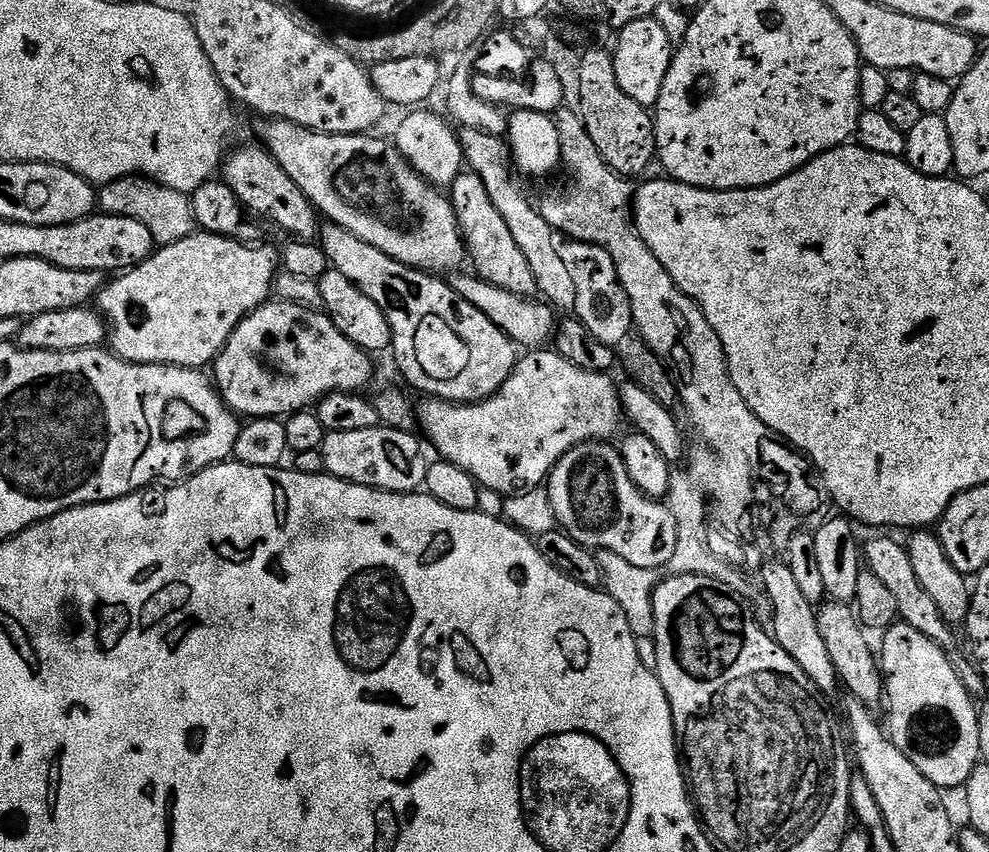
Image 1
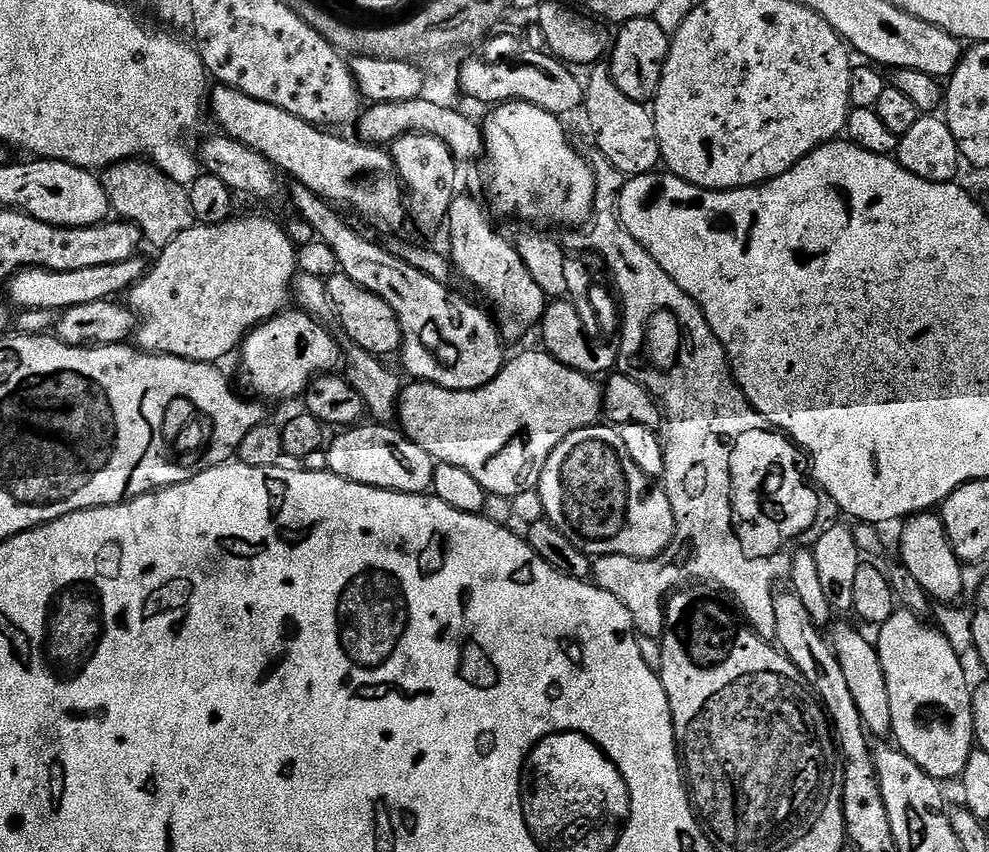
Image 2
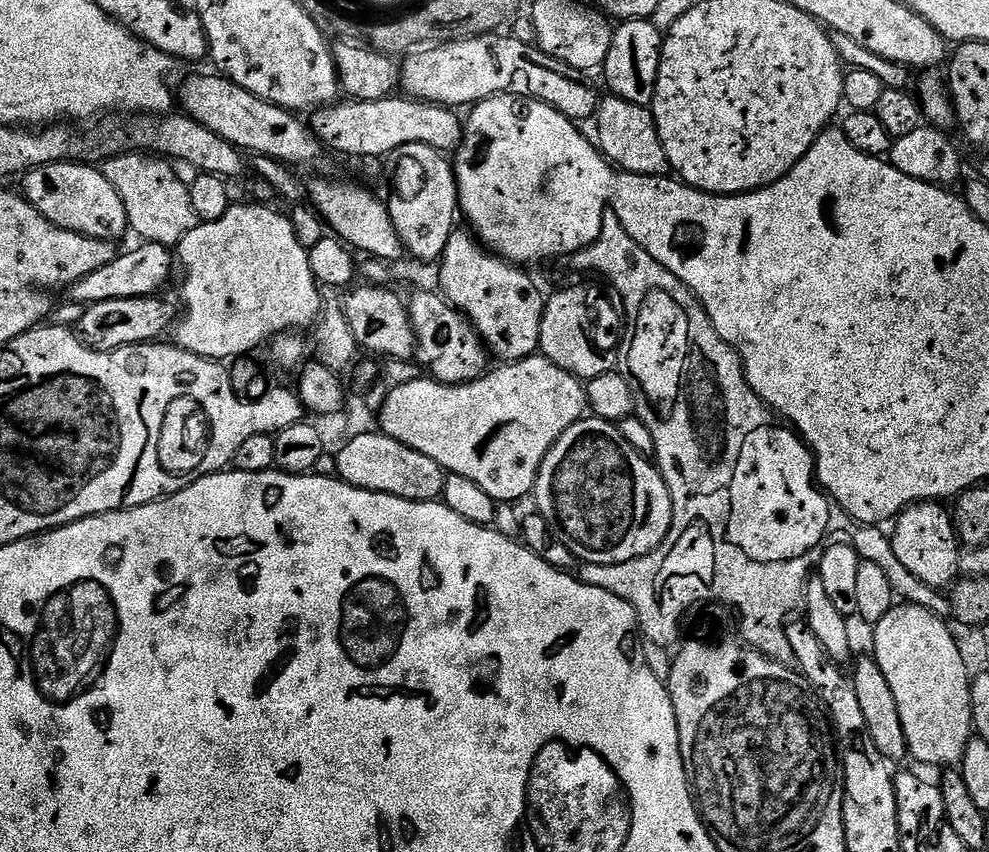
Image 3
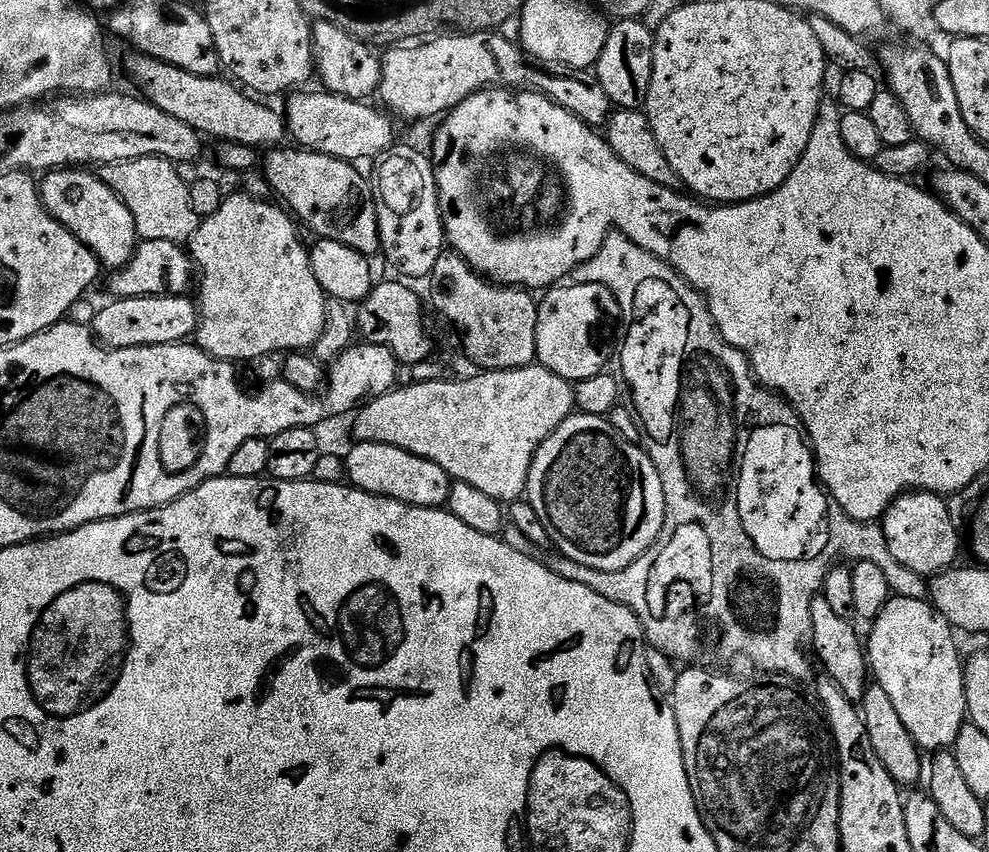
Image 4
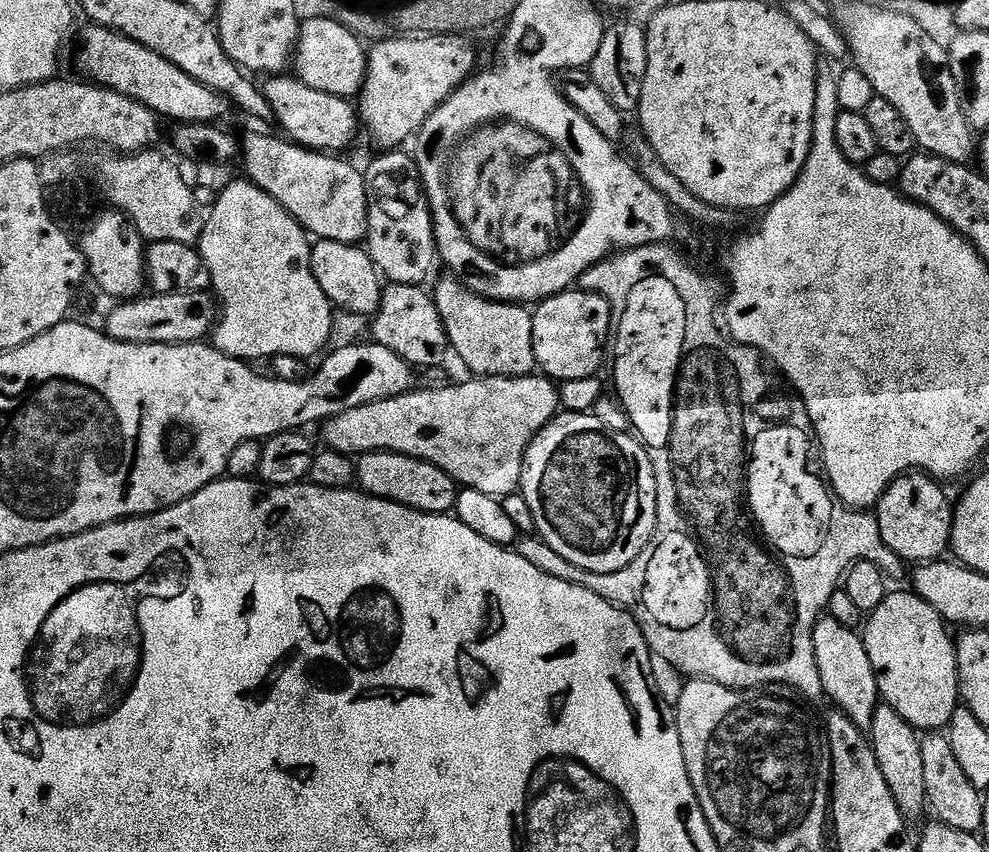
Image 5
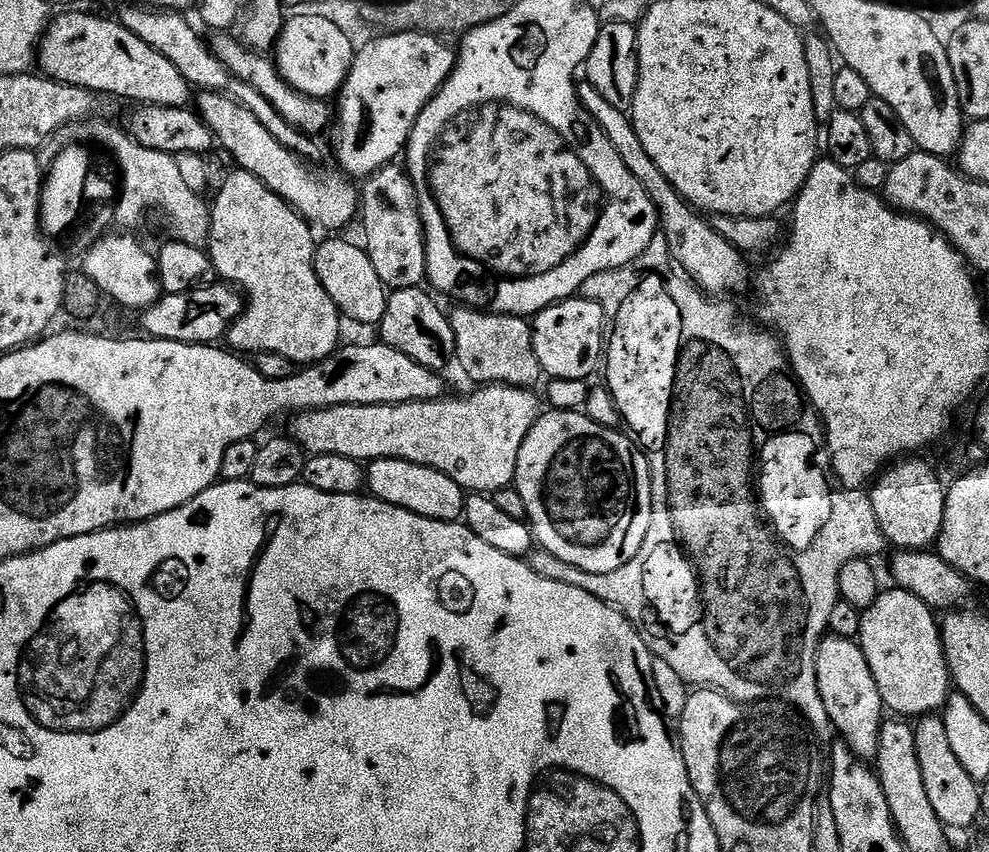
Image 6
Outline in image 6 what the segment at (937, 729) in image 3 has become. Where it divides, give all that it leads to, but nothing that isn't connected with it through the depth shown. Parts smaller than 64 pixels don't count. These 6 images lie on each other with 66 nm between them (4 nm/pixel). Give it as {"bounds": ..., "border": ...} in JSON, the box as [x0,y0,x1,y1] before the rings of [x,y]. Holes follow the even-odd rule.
{"bounds":[858,588,950,718],"border":[[[889,588],[889,592],[888,589],[881,591],[880,597],[870,607],[863,609],[858,635],[870,674],[874,674],[874,682],[878,682],[878,694],[882,694],[885,709],[900,718],[919,718],[939,713],[950,695],[948,659],[944,656],[944,644],[940,641],[940,624],[932,617],[935,616],[933,609],[926,602],[914,598],[914,594],[904,588]]]}

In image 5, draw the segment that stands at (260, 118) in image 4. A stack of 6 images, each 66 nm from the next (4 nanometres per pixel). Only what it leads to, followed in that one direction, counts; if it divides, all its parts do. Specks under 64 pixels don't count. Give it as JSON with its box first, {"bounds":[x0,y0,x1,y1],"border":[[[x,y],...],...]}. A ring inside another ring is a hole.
{"bounds":[76,26,230,124],"border":[[[88,26],[80,36],[80,53],[76,56],[76,64],[85,72],[83,75],[91,83],[99,84],[102,88],[112,88],[118,94],[142,102],[165,121],[176,120],[175,122],[180,124],[215,124],[223,121],[223,116],[227,114],[228,108],[230,109],[229,101],[202,86],[202,82],[194,82],[194,78],[178,70],[174,62],[166,62],[166,58],[154,54],[154,50],[110,28]]]}

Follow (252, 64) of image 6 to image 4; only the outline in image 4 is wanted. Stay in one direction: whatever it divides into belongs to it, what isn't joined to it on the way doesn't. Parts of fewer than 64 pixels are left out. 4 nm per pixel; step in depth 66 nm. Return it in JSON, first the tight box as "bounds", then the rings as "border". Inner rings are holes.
{"bounds":[282,90,397,162],"border":[[[297,90],[287,97],[288,105],[282,108],[282,115],[286,121],[286,132],[292,136],[301,149],[318,154],[326,154],[330,158],[347,160],[349,162],[361,162],[360,160],[375,161],[382,153],[389,151],[397,143],[396,128],[393,117],[387,111],[379,107],[371,108],[371,103],[363,100],[351,100],[345,96],[335,96],[327,90],[320,92],[308,92],[309,90]]]}

